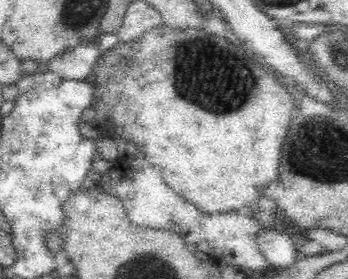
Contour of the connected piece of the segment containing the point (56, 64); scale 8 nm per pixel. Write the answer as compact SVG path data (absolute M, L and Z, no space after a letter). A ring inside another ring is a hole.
M84 41L70 52L47 62L48 71L66 80L86 81L100 54L96 41Z

